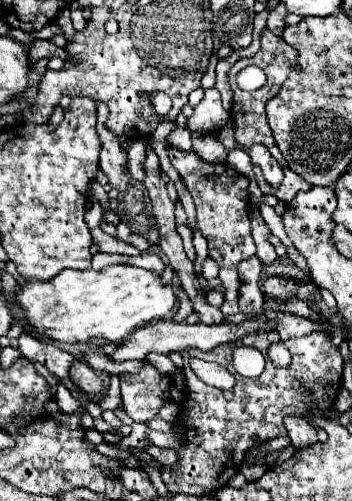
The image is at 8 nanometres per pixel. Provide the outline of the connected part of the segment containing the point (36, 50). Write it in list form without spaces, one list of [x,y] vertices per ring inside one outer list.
[[[33,40],[33,44],[29,46],[29,60],[31,60],[31,64],[35,64],[41,58],[51,58],[51,56],[57,56],[57,58],[63,58],[63,60],[69,58],[69,54],[63,48],[57,48],[49,40]]]

